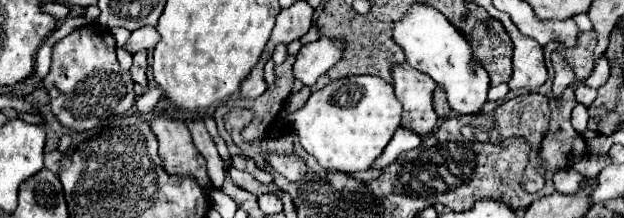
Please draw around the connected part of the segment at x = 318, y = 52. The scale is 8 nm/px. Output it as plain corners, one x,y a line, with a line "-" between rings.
320,37
314,43
302,45
294,63
294,77
302,81
302,85
312,87
330,67
334,67
344,51
344,43
340,39

